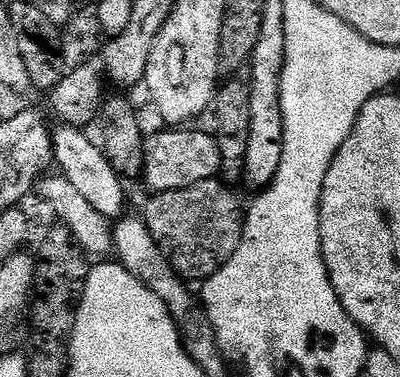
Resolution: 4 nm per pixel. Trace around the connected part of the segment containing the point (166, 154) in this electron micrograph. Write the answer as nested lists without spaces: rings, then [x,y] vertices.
[[[166,128],[157,135],[146,137],[143,182],[150,186],[153,194],[191,188],[200,181],[216,179],[221,174],[221,156],[216,137],[212,133],[189,129],[193,128]]]

